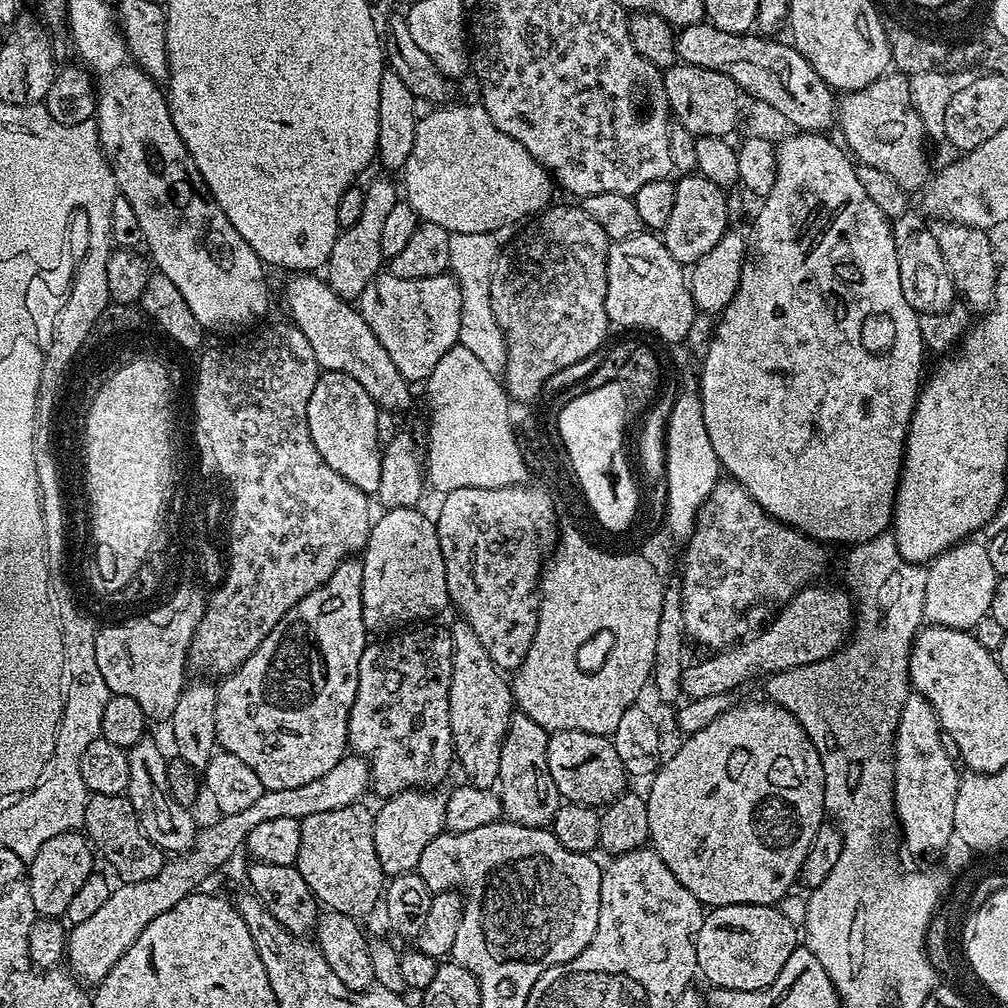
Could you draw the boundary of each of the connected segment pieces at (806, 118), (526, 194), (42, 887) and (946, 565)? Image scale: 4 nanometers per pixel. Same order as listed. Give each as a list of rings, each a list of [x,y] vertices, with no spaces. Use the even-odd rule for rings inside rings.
[[[711,22],[691,24],[679,29],[676,34],[676,54],[683,63],[702,66],[706,70],[718,70],[726,74],[745,93],[753,97],[753,101],[768,105],[775,115],[781,116],[793,129],[802,132],[827,133],[828,127],[833,127],[836,120],[836,109],[838,107],[837,97],[834,90],[806,62],[806,58],[791,43],[779,44],[776,38],[769,38],[764,34],[730,34],[726,30],[718,30]]]
[[[453,103],[451,106],[437,107],[435,111],[427,115],[426,118],[416,121],[414,148],[410,150],[410,158],[406,158],[402,169],[402,177],[404,176],[404,188],[402,184],[403,195],[404,192],[408,195],[405,196],[406,202],[416,212],[417,216],[420,217],[421,221],[434,222],[450,233],[482,234],[483,232],[491,232],[496,234],[500,232],[499,228],[504,228],[507,224],[517,223],[516,225],[519,225],[521,222],[535,217],[537,214],[543,212],[545,208],[549,207],[549,205],[553,203],[552,188],[554,189],[554,181],[552,177],[548,175],[548,171],[546,171],[521,144],[514,138],[510,138],[510,134],[498,130],[498,126],[494,126],[490,114],[486,114],[486,110],[479,103],[455,104],[456,103]]]
[[[80,830],[54,834],[54,838],[42,842],[42,850],[38,850],[38,854],[34,854],[34,858],[28,864],[30,898],[34,898],[37,917],[60,918],[67,913],[74,893],[81,888],[82,882],[86,882],[86,878],[94,874],[92,856],[94,857],[94,849],[87,835]]]
[[[961,542],[947,548],[927,565],[924,619],[929,625],[972,630],[976,623],[991,613],[998,577],[994,566],[990,566],[987,547],[983,543],[972,543],[976,542]]]

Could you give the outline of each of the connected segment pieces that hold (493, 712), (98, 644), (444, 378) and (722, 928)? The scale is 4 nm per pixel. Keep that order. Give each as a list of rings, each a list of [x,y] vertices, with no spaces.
[[[462,618],[450,624],[452,634],[452,673],[450,674],[450,730],[454,760],[462,771],[467,783],[479,788],[492,788],[500,779],[500,751],[508,733],[508,723],[514,711],[514,697],[505,673],[486,654],[486,646],[478,642],[478,634]]]
[[[180,591],[172,604],[156,613],[154,620],[136,619],[131,625],[123,624],[123,628],[108,622],[104,629],[101,627],[94,642],[95,660],[102,678],[106,678],[109,693],[134,698],[149,721],[171,721],[174,706],[178,706],[178,698],[186,683],[184,672],[189,671],[190,642],[198,630],[198,622],[202,622],[205,603],[201,594]]]
[[[459,342],[438,361],[426,381],[428,387],[428,444],[426,440],[426,480],[440,494],[462,490],[470,486],[479,488],[510,488],[514,480],[524,475],[520,463],[520,440],[517,429],[512,429],[512,416],[508,413],[510,397],[498,376],[486,370],[482,361]]]
[[[739,904],[713,908],[696,935],[696,966],[712,988],[762,990],[782,974],[782,966],[798,946],[798,928],[771,904]]]

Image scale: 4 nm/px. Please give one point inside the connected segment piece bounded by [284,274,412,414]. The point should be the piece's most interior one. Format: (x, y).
(342, 342)

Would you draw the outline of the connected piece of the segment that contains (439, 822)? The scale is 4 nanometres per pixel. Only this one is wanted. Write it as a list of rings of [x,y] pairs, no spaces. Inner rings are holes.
[[[409,790],[396,796],[387,797],[380,809],[375,809],[374,850],[378,850],[378,862],[382,862],[385,877],[401,876],[414,872],[422,850],[430,846],[434,837],[445,831],[444,815],[446,814],[447,795],[440,790]]]

